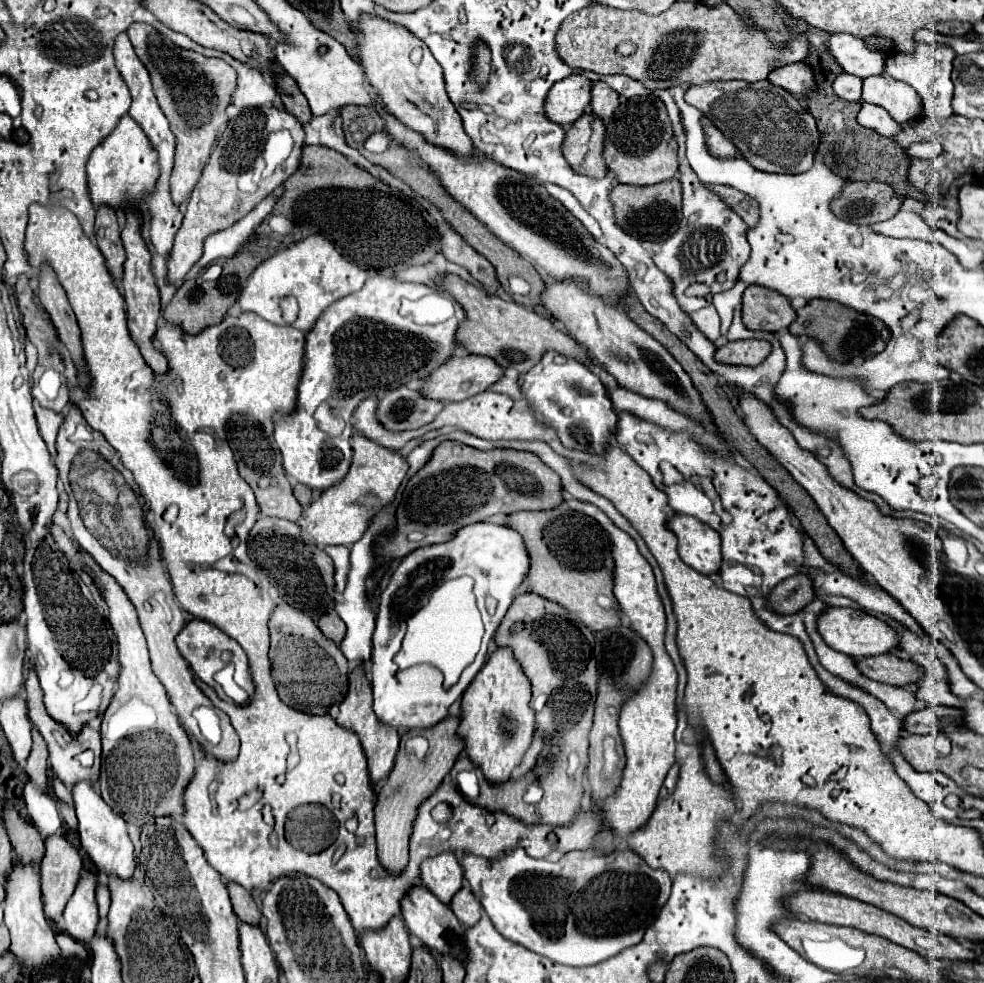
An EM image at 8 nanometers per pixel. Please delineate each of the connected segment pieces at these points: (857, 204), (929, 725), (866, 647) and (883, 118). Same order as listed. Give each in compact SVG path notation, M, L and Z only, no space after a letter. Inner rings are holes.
M848 182L832 202L832 212L854 224L876 224L892 218L902 206L892 186L882 182Z
M938 706L938 708L922 708L916 710L914 714L910 714L904 720L904 728L912 734L936 734L938 730L942 730L944 724L944 716L956 716L960 718L962 708L954 710L950 706Z
M828 608L820 614L818 630L826 644L838 652L844 652L852 658L866 658L870 654L888 654L894 648L900 648L900 636L892 626L888 626L884 620L866 614L864 610L852 610L852 608Z
M862 102L858 122L862 126L868 126L868 128L884 134L884 136L890 136L898 130L898 124L890 118L890 114L884 108L880 108L876 104L868 104L868 102Z

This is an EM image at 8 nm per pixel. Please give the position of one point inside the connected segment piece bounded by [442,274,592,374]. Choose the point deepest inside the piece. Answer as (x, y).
(516, 337)

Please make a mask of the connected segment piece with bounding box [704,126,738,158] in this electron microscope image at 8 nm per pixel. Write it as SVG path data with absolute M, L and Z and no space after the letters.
M704 126L704 132L706 132L706 138L708 138L708 148L714 156L738 156L738 150L736 146L714 126Z

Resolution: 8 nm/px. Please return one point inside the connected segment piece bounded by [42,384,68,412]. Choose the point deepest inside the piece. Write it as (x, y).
(61, 402)

